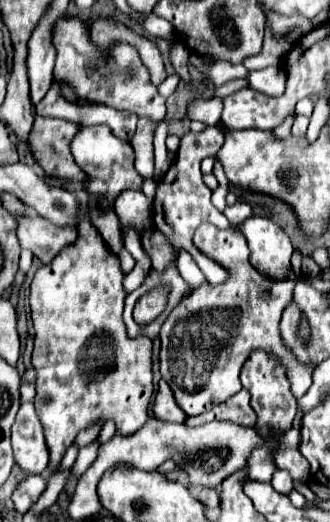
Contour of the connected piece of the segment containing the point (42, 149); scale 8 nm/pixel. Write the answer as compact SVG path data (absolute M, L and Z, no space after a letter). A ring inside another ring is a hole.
M35 117L35 127L31 129L31 143L27 143L27 147L29 147L29 153L33 155L33 159L39 163L39 167L47 175L57 175L57 177L71 179L71 181L85 179L83 171L75 165L75 161L69 153L69 141L75 133L77 133L77 125L71 121L53 119L53 117Z

